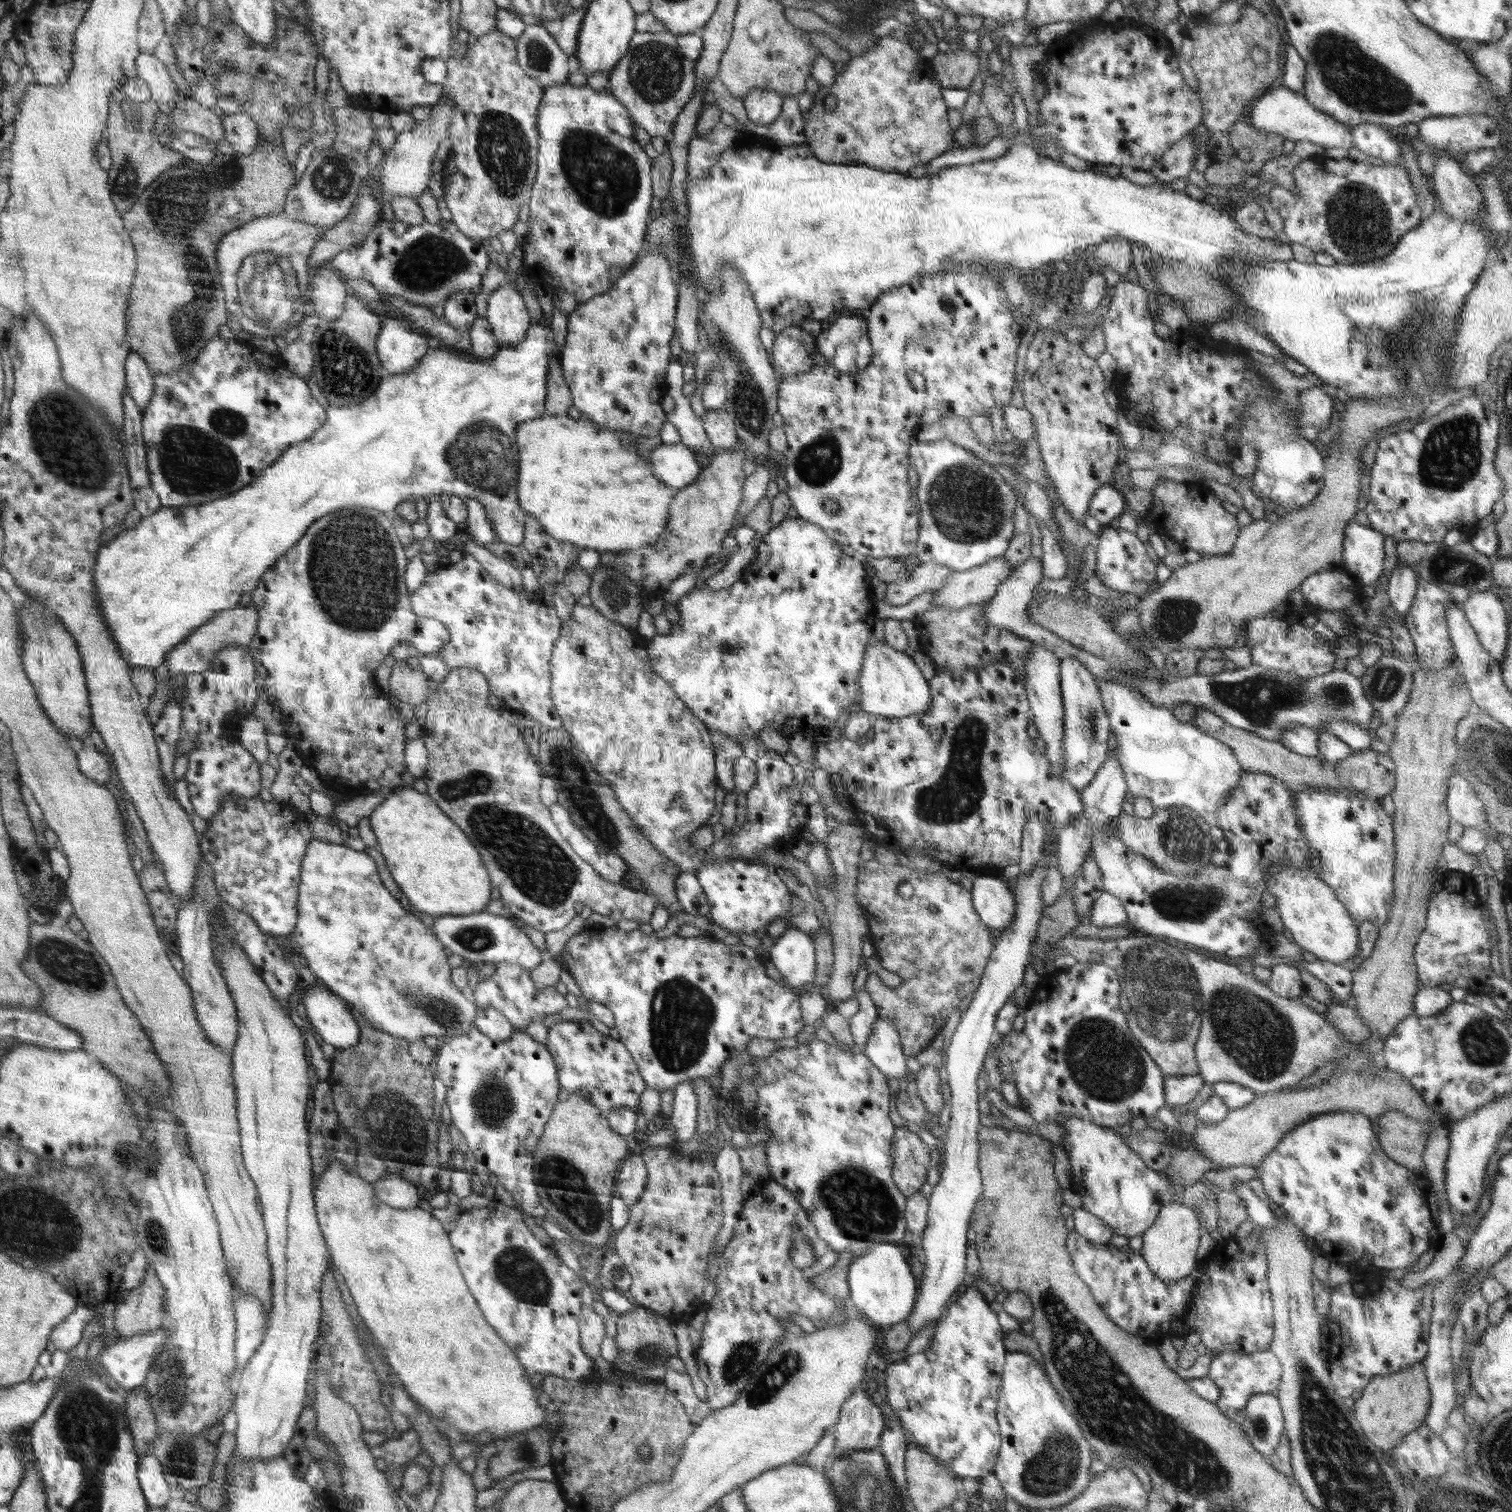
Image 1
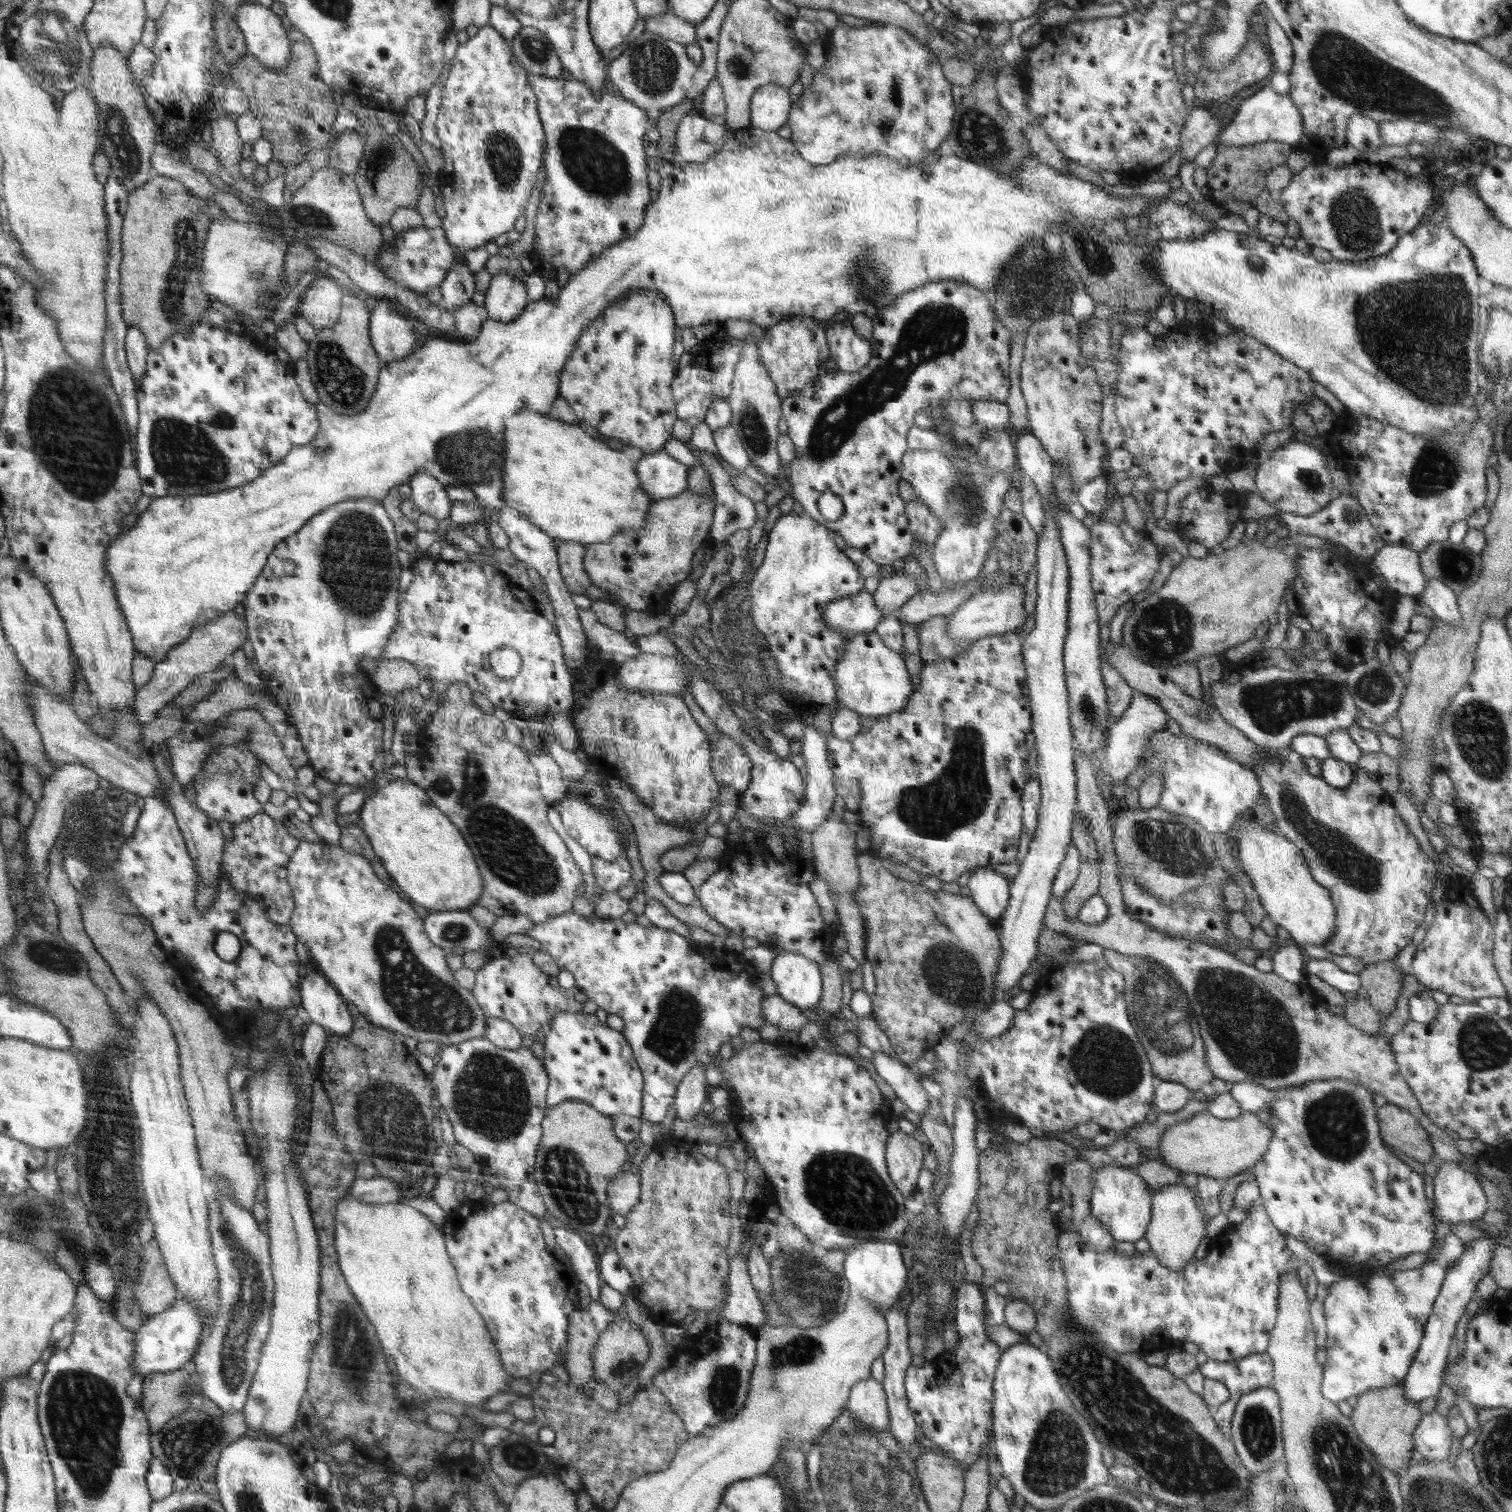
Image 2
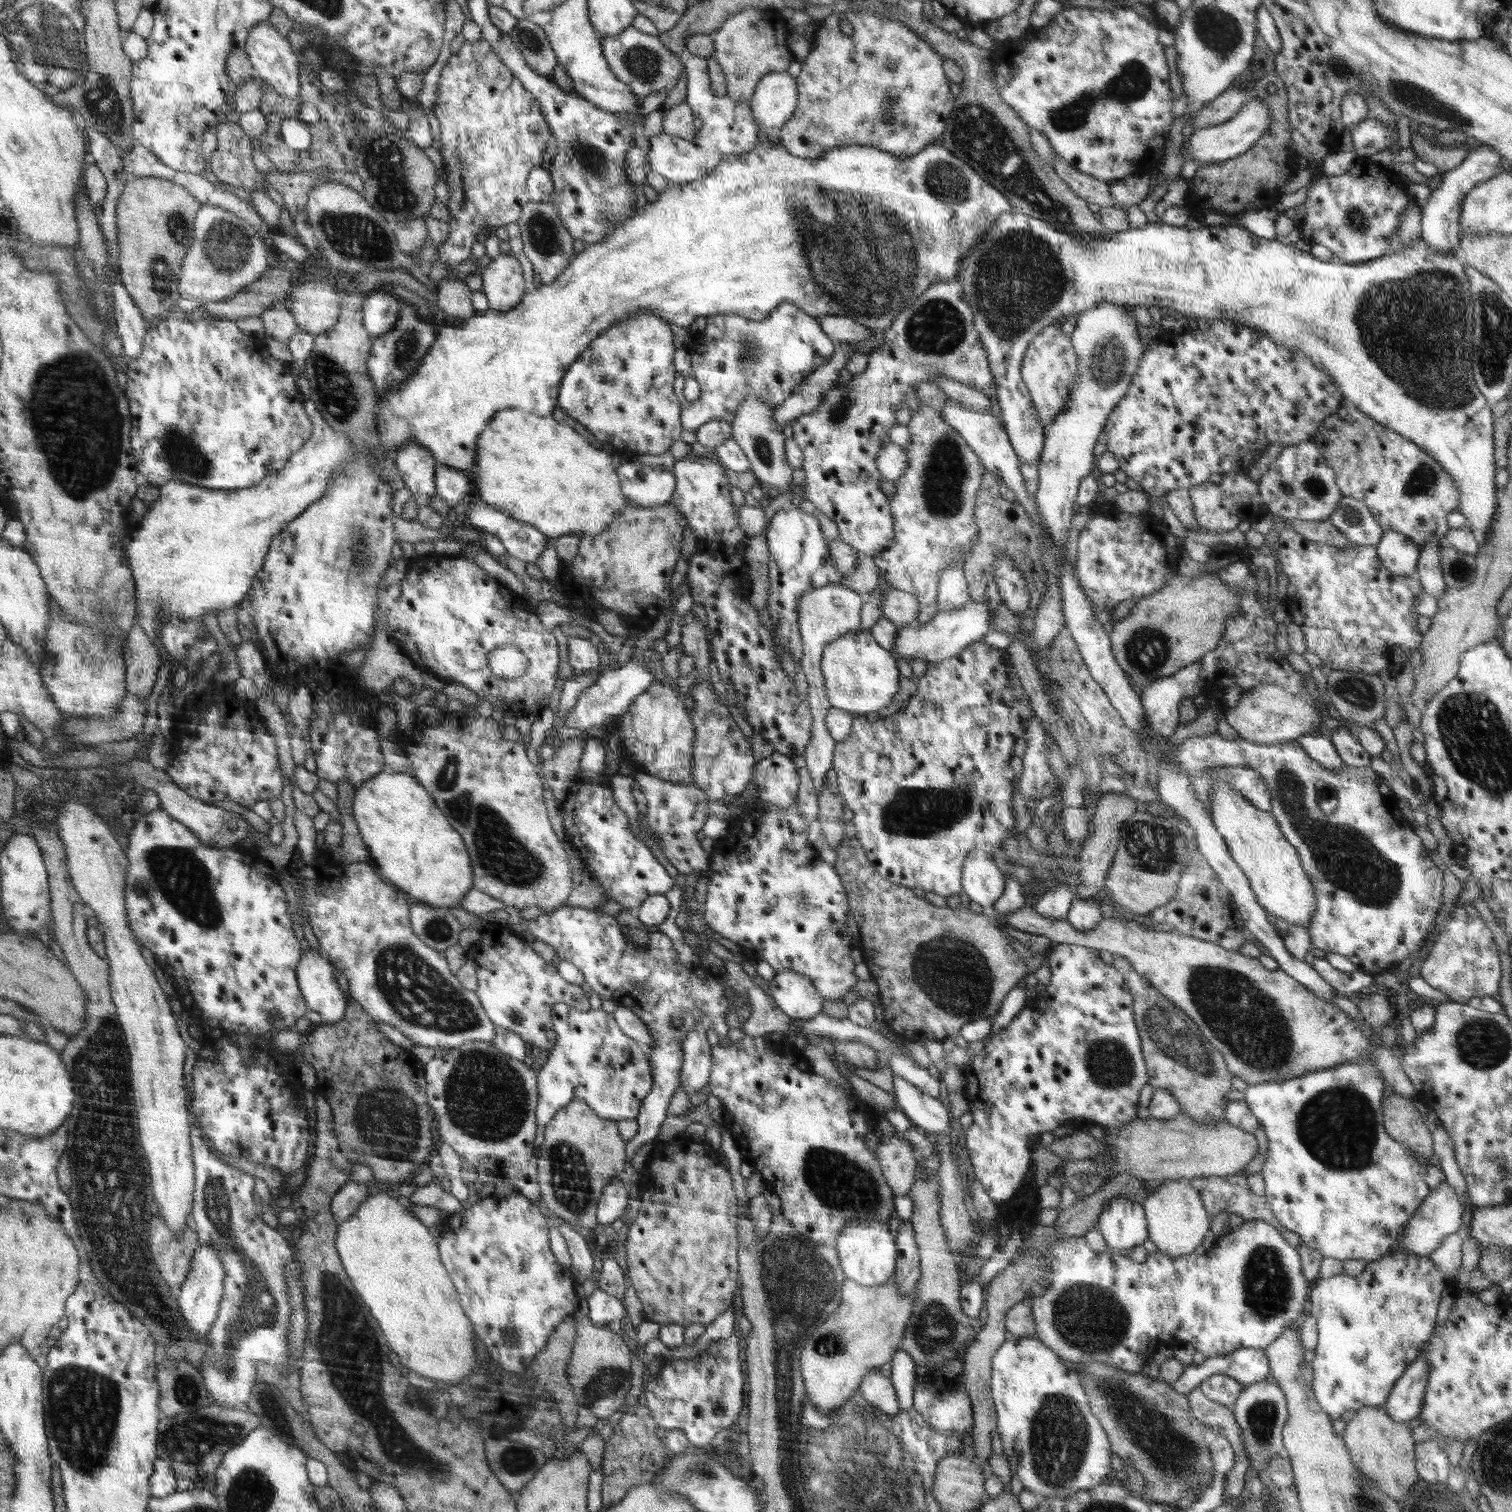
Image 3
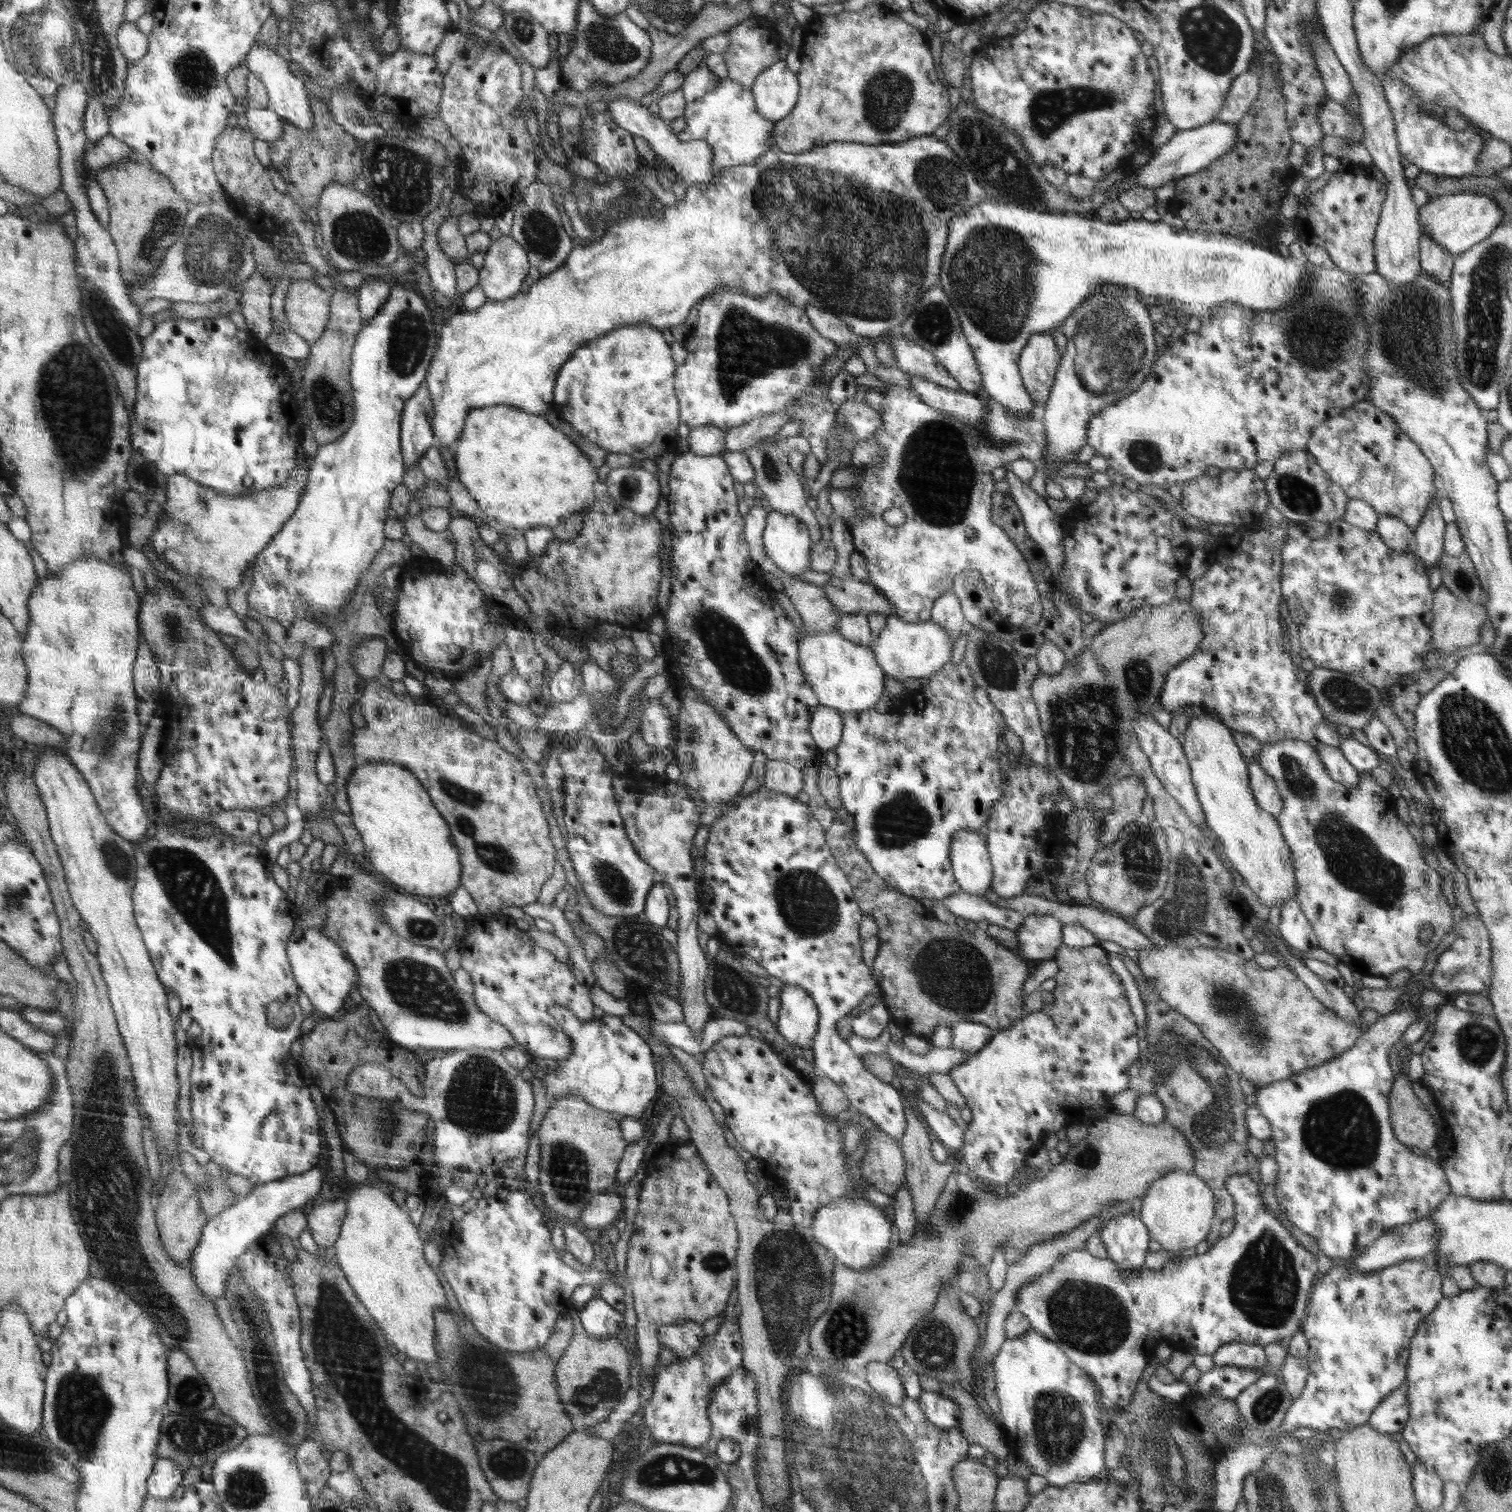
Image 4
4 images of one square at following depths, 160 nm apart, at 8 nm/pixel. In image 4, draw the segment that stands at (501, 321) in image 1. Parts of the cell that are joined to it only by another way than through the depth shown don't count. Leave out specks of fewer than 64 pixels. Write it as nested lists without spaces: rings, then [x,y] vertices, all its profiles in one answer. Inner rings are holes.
[[[502,235],[491,242],[485,252],[482,268],[479,268],[479,285],[490,301],[503,301],[520,293],[520,286],[528,276],[527,251],[512,235]]]

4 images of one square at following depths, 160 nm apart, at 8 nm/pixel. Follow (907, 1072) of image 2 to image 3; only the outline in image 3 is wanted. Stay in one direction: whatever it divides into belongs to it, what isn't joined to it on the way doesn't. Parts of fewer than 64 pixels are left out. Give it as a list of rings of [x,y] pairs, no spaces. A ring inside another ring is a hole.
[[[892,1075],[894,1102],[908,1118],[931,1137],[950,1131],[950,1116],[942,1102],[922,1092],[906,1079]]]

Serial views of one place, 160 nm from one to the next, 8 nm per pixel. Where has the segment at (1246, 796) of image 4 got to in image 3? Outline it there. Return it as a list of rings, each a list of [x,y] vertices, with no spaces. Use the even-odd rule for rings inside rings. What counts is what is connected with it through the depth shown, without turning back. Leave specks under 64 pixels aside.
[[[1218,779],[1211,791],[1212,822],[1224,837],[1230,856],[1248,877],[1260,906],[1290,925],[1308,928],[1315,911],[1314,889],[1302,868],[1297,850],[1281,833],[1275,816],[1270,811],[1252,806],[1226,779]]]

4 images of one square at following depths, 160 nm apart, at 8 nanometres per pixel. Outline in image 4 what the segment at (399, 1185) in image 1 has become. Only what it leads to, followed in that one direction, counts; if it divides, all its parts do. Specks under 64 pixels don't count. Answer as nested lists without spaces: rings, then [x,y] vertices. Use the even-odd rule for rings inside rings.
[[[345,1199],[318,1204],[314,1206],[311,1213],[307,1214],[307,1228],[321,1250],[330,1248],[336,1242],[346,1216]]]

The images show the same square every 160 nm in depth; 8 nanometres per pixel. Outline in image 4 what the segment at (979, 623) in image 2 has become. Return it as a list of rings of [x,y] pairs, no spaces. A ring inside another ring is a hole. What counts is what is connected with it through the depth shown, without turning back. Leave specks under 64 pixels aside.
[[[886,615],[884,628],[871,644],[874,659],[885,676],[903,683],[905,678],[932,676],[950,662],[954,643],[947,632],[931,618],[926,622],[906,622],[896,615]]]

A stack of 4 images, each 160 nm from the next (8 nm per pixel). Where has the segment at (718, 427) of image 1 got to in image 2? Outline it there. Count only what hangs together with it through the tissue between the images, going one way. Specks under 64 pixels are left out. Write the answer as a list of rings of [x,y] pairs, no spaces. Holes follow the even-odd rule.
[[[729,424],[725,428],[713,431],[713,439],[719,456],[728,464],[734,466],[739,471],[751,465],[748,453],[736,432],[736,429]]]

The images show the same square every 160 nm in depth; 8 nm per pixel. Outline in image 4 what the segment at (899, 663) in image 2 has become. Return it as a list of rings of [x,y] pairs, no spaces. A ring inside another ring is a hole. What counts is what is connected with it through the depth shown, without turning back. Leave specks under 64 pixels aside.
[[[836,631],[806,635],[798,642],[800,662],[804,662],[803,674],[812,678],[815,693],[820,694],[820,705],[835,708],[842,714],[851,713],[874,707],[885,694],[885,674],[874,659],[871,645],[860,646]]]

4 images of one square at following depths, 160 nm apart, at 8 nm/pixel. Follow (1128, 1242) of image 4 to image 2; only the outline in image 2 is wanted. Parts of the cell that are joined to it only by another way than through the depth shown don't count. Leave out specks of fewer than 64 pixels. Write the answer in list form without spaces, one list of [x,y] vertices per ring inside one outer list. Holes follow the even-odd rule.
[[[1103,1164],[1097,1166],[1097,1171],[1093,1174],[1091,1215],[1108,1229],[1115,1241],[1135,1243],[1145,1238],[1145,1232],[1151,1221],[1152,1197],[1153,1193],[1148,1190],[1147,1184],[1135,1173],[1132,1166]]]

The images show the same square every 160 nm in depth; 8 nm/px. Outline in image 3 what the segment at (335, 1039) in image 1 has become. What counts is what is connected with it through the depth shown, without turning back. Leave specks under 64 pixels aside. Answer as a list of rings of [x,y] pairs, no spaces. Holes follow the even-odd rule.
[[[307,949],[303,957],[299,958],[298,973],[300,990],[304,994],[304,1002],[307,1002],[310,1010],[318,1013],[325,1024],[334,1024],[344,1018],[347,999],[344,997],[343,990],[338,985],[334,977],[335,968],[332,966],[332,960],[325,958],[325,953],[321,950]]]

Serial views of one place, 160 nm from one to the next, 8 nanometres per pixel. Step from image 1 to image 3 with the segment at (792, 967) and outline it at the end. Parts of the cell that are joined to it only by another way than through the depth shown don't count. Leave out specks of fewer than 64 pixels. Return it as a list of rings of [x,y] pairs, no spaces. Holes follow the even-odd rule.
[[[783,970],[776,972],[767,985],[778,1009],[794,1021],[808,1021],[823,1011],[825,1001],[808,976]]]

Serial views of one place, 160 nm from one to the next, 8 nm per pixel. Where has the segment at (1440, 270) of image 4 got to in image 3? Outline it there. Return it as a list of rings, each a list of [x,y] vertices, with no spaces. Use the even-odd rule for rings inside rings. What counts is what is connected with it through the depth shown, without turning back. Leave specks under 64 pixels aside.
[[[1482,144],[1476,150],[1471,148],[1468,157],[1464,162],[1454,169],[1444,174],[1441,184],[1431,191],[1426,204],[1421,207],[1421,239],[1426,242],[1431,252],[1439,254],[1449,254],[1449,252],[1459,253],[1459,216],[1464,197],[1478,184],[1500,174],[1502,166],[1501,156],[1497,150],[1488,145]]]

